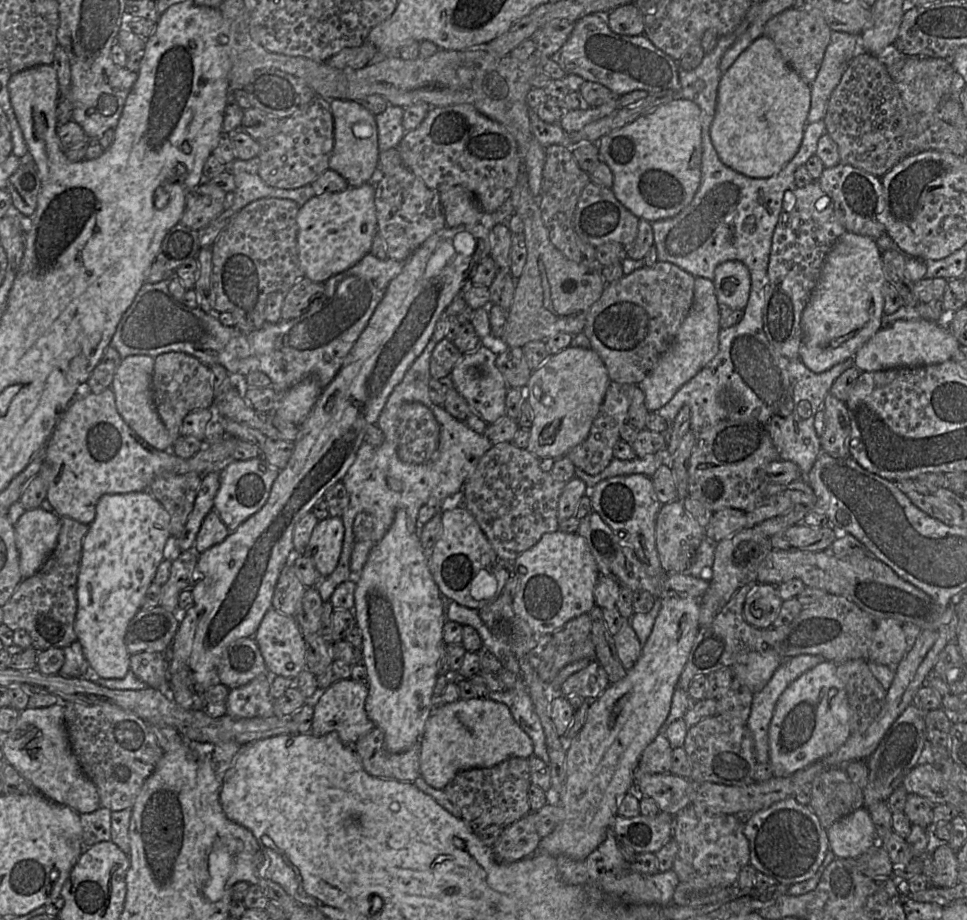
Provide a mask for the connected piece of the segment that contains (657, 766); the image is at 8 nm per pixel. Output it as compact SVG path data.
M659 733L642 752L638 770L651 774L669 774L672 751L668 739Z

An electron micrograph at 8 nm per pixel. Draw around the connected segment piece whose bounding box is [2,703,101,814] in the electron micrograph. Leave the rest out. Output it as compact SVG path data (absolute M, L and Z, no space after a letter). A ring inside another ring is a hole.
M63 703L21 711L15 726L4 735L2 752L4 759L52 802L68 806L79 814L92 813L101 807L96 785L86 775L72 751Z

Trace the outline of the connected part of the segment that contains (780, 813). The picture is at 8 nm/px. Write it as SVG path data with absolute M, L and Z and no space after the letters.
M792 796L747 816L743 832L749 842L749 865L785 886L791 886L813 877L829 850L827 829L822 827L819 818L808 805L798 803Z

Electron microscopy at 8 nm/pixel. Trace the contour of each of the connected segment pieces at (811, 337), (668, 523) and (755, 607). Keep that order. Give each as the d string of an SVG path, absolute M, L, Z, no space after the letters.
M845 232L827 253L818 282L803 310L801 317L802 341L799 358L808 369L821 373L855 357L856 352L881 328L884 315L882 287L886 279L882 267L882 252L876 241L866 236Z
M682 501L661 506L656 519L656 548L666 573L684 573L689 568L704 532Z
M758 583L746 597L743 616L750 625L767 629L777 618L782 602L776 586Z

